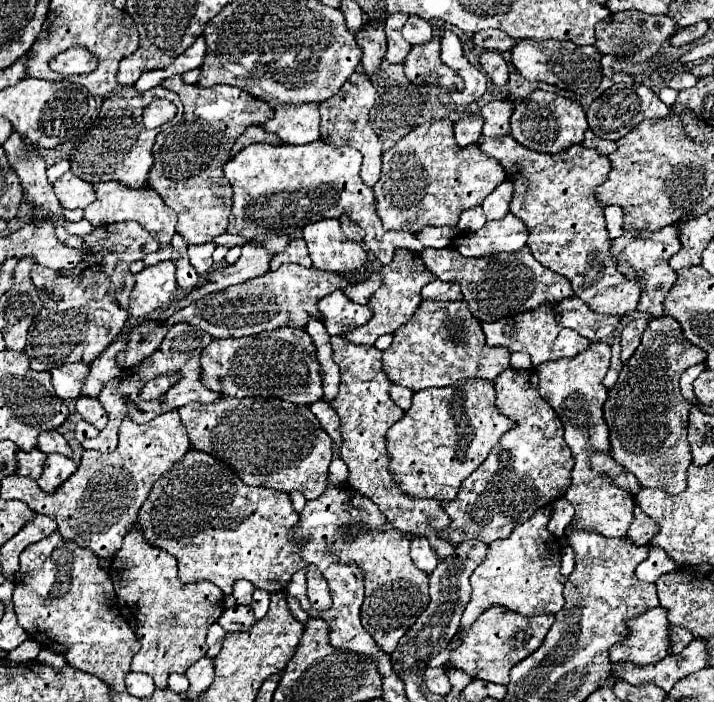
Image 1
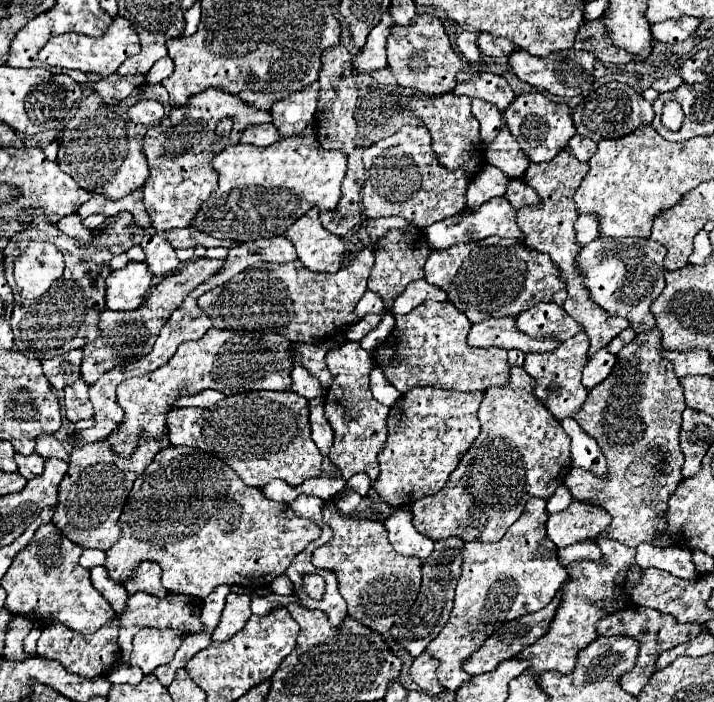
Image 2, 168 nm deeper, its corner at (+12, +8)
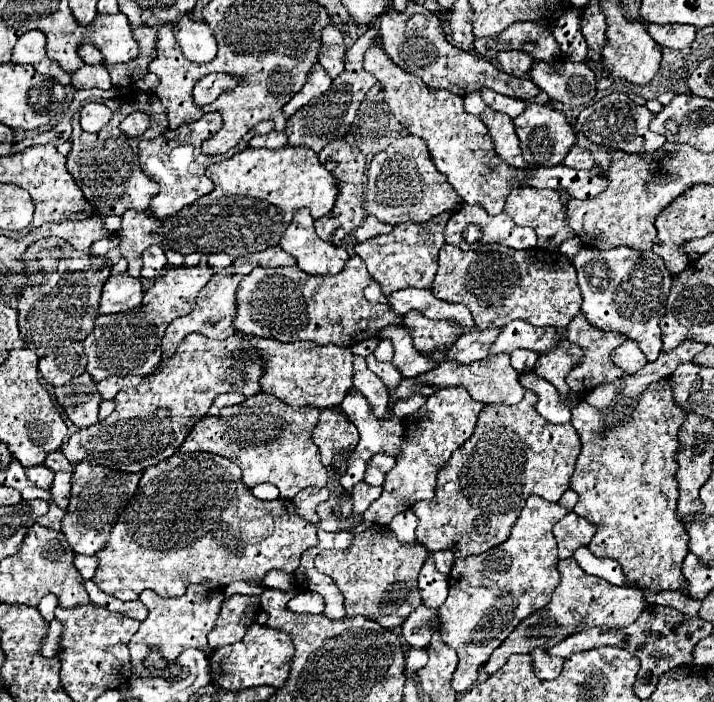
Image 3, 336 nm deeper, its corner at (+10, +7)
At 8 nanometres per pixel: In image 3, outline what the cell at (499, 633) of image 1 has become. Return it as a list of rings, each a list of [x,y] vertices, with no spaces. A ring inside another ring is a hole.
[[[572,557],[560,561],[558,571],[560,571],[560,585],[554,591],[552,603],[548,603],[544,609],[540,609],[540,611],[532,613],[530,617],[526,617],[524,621],[520,621],[518,627],[508,635],[508,639],[498,649],[494,649],[494,653],[490,655],[490,659],[484,665],[486,675],[496,673],[514,653],[530,653],[530,651],[534,651],[534,647],[550,649],[556,643],[560,643],[562,639],[566,639],[568,635],[584,631],[586,627],[602,627],[602,629],[628,627],[646,609],[646,601],[644,601],[644,595],[640,589],[616,587],[616,585],[606,583],[604,579],[588,575],[582,571],[582,567],[578,567],[576,559],[572,559]]]

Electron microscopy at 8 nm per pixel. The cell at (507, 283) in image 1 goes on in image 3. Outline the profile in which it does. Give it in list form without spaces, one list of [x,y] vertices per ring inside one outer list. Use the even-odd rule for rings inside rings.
[[[444,245],[432,293],[442,301],[466,305],[480,329],[504,327],[514,319],[526,319],[538,327],[566,327],[582,305],[570,259],[536,247],[518,251],[500,245],[500,251],[460,251],[454,245]]]

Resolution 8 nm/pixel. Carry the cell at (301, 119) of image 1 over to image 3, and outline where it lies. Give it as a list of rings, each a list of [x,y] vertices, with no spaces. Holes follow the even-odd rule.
[[[314,65],[314,67],[310,69],[310,79],[308,79],[306,85],[302,87],[302,91],[298,91],[298,95],[294,95],[294,97],[282,107],[284,117],[290,119],[300,107],[304,107],[304,105],[310,103],[312,99],[320,97],[322,93],[326,93],[328,87],[330,87],[330,83],[332,83],[332,79],[322,71],[322,67],[320,67],[320,65]]]

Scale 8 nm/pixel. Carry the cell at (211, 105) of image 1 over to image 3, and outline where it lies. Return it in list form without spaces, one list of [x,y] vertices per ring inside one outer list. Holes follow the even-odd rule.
[[[212,111],[212,113],[204,113],[198,121],[192,121],[192,123],[182,123],[178,129],[166,129],[162,135],[154,137],[154,139],[140,139],[140,167],[146,171],[146,175],[150,179],[154,179],[158,185],[160,185],[160,193],[152,197],[150,201],[150,213],[156,215],[156,219],[160,221],[166,221],[168,217],[176,215],[182,207],[186,205],[192,205],[194,201],[198,201],[200,197],[208,195],[214,187],[214,183],[204,175],[206,167],[210,163],[218,163],[222,159],[228,159],[232,157],[234,153],[242,151],[248,147],[248,141],[254,137],[254,135],[264,135],[264,133],[270,133],[274,129],[274,123],[270,121],[262,121],[260,125],[254,125],[244,137],[242,141],[222,153],[222,155],[204,155],[200,151],[200,145],[204,139],[208,139],[210,135],[214,135],[222,125],[222,115],[218,111]]]

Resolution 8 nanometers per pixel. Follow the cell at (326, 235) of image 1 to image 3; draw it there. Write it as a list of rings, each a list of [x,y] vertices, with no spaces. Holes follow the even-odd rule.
[[[298,209],[292,223],[288,225],[286,233],[282,235],[282,241],[280,241],[280,247],[284,251],[288,251],[296,261],[298,261],[298,267],[308,273],[308,275],[336,275],[344,269],[344,263],[348,259],[348,253],[342,249],[342,247],[336,247],[328,241],[322,241],[316,231],[314,231],[314,219],[310,215],[308,209]]]

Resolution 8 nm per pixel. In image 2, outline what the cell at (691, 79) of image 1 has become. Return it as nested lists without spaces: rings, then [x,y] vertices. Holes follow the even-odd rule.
[[[674,74],[674,76],[668,76],[668,78],[656,80],[656,82],[652,84],[652,88],[658,90],[660,94],[664,94],[664,92],[672,92],[672,90],[676,90],[680,84],[682,84],[682,78],[680,78],[678,74]]]

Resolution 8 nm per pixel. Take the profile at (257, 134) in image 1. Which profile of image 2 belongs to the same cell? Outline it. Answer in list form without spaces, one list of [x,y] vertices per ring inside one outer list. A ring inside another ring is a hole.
[[[260,124],[260,126],[250,126],[244,134],[242,134],[242,142],[248,144],[256,144],[256,146],[270,146],[274,142],[280,140],[280,134],[276,130],[276,126],[272,124]]]

